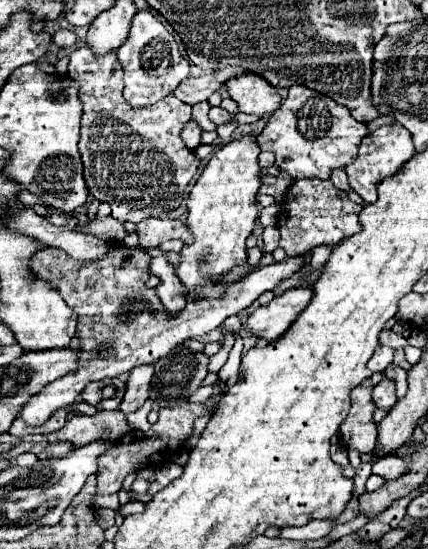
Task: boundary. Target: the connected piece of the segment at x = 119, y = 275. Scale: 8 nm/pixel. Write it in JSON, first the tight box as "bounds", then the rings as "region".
{"bounds":[19,244,307,426],"region":[[[115,244],[111,254],[99,262],[75,262],[59,248],[39,250],[39,254],[31,258],[31,270],[37,276],[43,276],[43,280],[51,280],[69,308],[77,312],[77,338],[81,340],[81,358],[77,372],[51,382],[47,388],[43,388],[41,394],[35,394],[35,398],[23,406],[19,418],[23,418],[29,426],[41,426],[57,408],[73,404],[89,382],[115,378],[123,372],[131,372],[139,364],[153,364],[167,356],[183,340],[199,338],[219,328],[229,316],[249,308],[263,292],[273,290],[283,278],[299,270],[303,262],[307,262],[307,256],[285,258],[283,262],[255,270],[243,280],[227,286],[219,298],[199,298],[193,302],[187,300],[185,308],[177,316],[169,316],[155,290],[145,288],[149,270],[147,254],[143,248],[127,248],[123,244]]]}

